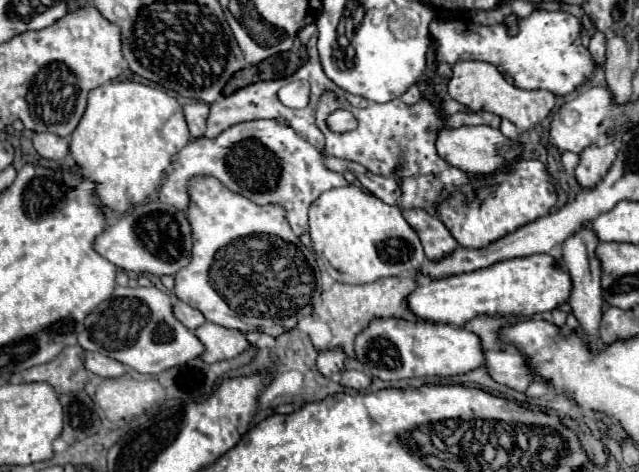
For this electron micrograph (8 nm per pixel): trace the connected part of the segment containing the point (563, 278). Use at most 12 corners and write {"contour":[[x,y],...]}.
{"contour":[[553,255],[505,259],[419,285],[425,321],[535,315],[567,303]]}

